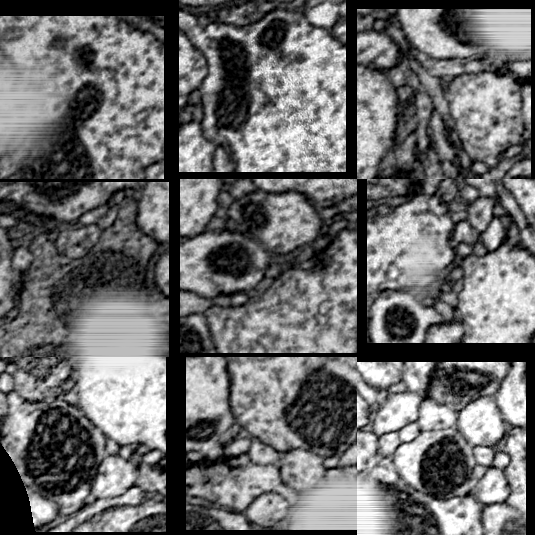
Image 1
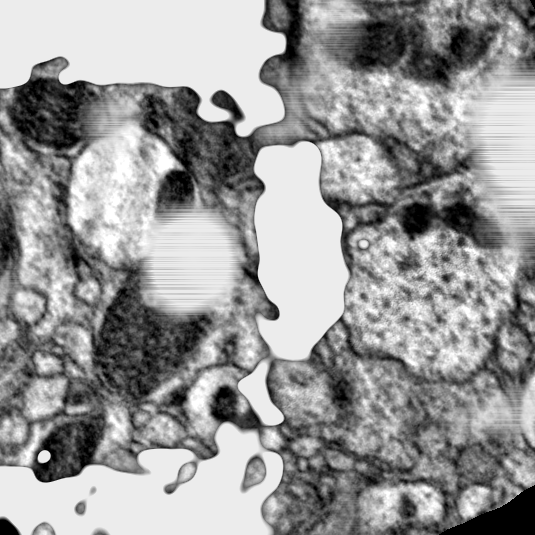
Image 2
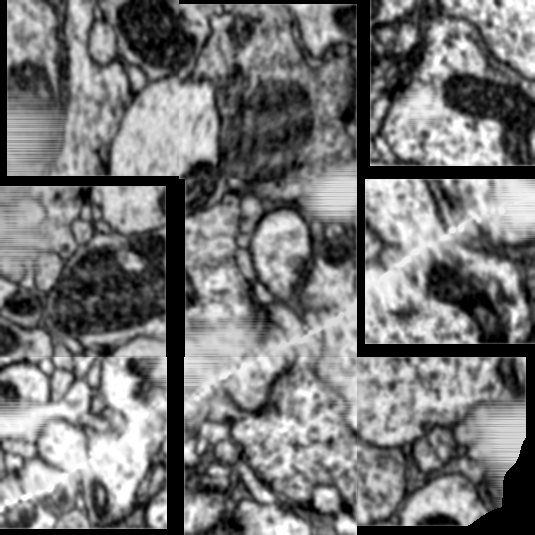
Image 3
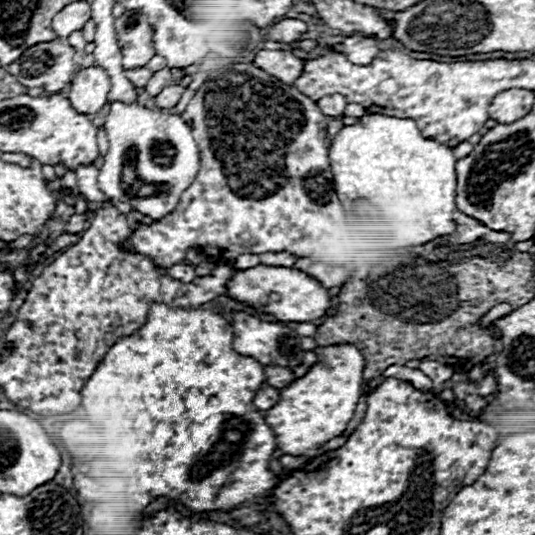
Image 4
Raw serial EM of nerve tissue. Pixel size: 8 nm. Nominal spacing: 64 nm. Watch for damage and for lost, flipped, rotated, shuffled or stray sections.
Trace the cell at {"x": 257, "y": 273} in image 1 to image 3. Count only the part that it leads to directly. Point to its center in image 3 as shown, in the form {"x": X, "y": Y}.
{"x": 280, "y": 246}

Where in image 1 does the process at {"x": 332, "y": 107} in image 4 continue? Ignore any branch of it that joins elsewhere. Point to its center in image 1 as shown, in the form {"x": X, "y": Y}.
{"x": 260, "y": 451}

